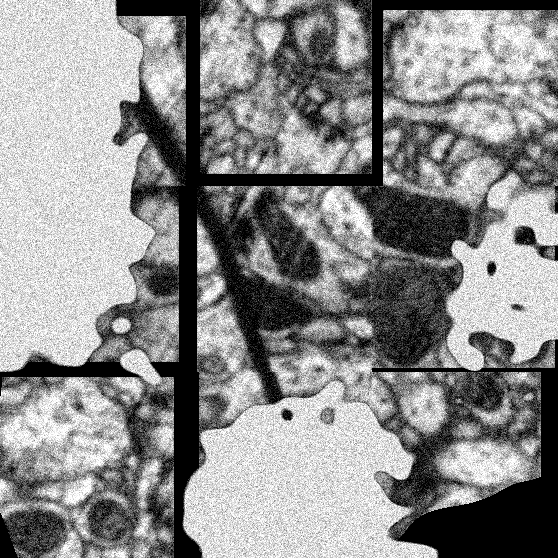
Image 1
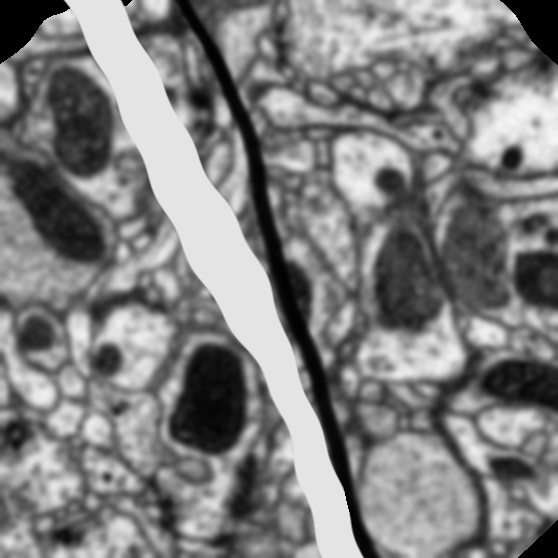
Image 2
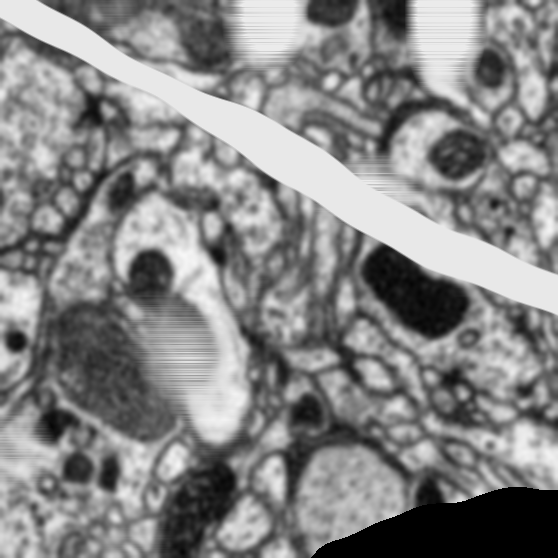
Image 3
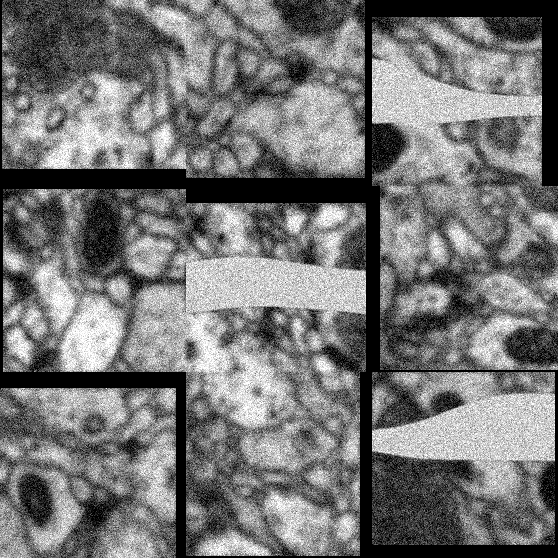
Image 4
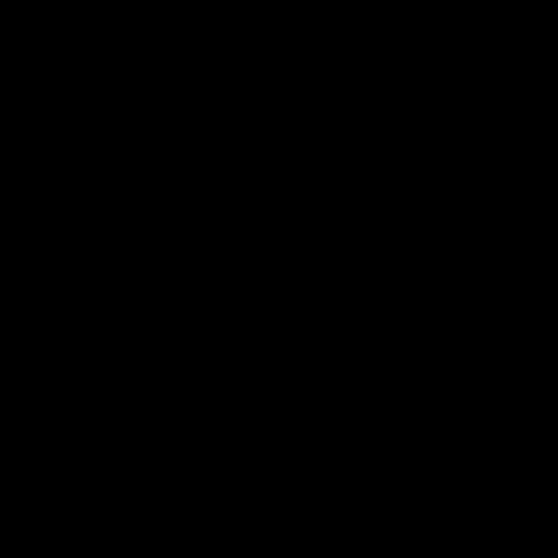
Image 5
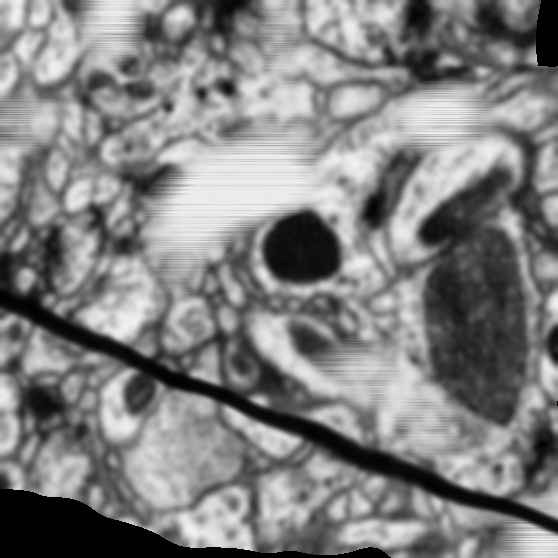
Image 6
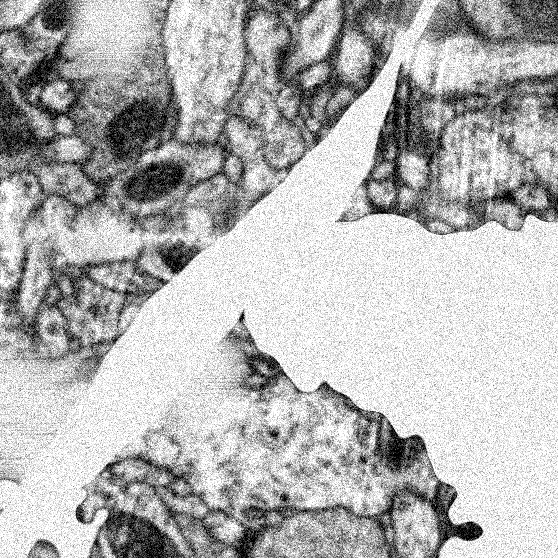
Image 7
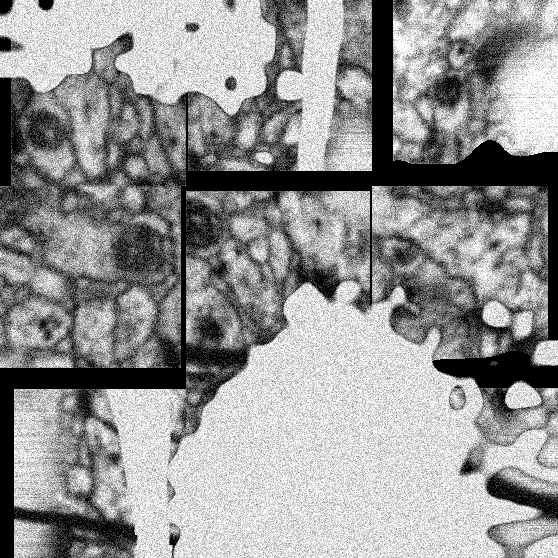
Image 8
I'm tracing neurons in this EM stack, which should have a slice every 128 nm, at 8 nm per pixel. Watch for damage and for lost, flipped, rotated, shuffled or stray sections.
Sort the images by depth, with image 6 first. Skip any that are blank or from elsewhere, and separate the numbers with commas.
6, 4, 8, 3, 2, 1, 7

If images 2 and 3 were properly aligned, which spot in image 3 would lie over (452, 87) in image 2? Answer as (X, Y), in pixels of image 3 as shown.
(29, 252)

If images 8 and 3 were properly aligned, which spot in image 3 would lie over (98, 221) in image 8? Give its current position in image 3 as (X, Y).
(186, 23)

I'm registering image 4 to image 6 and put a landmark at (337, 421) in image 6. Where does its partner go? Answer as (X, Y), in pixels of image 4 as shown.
(10, 297)

